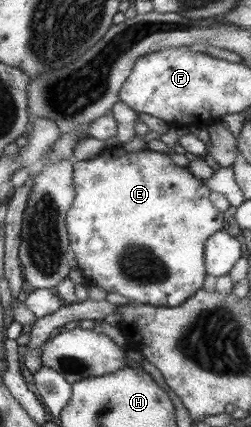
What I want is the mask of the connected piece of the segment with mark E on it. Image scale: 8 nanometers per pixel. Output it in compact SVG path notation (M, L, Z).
M119 146L103 150L95 158L72 163L74 198L65 217L68 246L82 278L105 292L125 296L131 304L175 307L201 289L205 278L204 245L223 225L223 216L208 200L208 189L185 167L175 165L163 152L139 149L127 152Z

